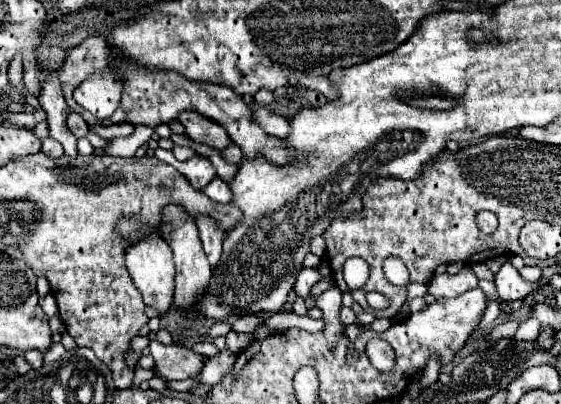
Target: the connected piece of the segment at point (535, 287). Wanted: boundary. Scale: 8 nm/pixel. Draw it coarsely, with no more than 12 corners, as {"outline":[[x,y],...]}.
{"outline":[[508,262],[494,276],[496,300],[516,302],[544,282],[528,282]]}

